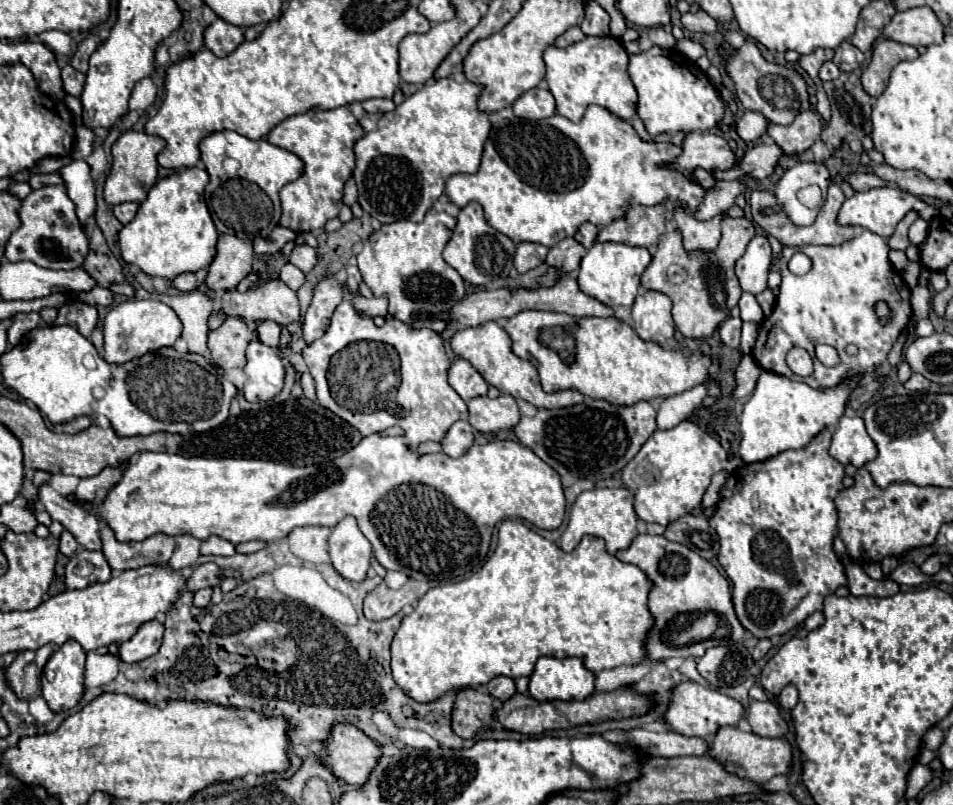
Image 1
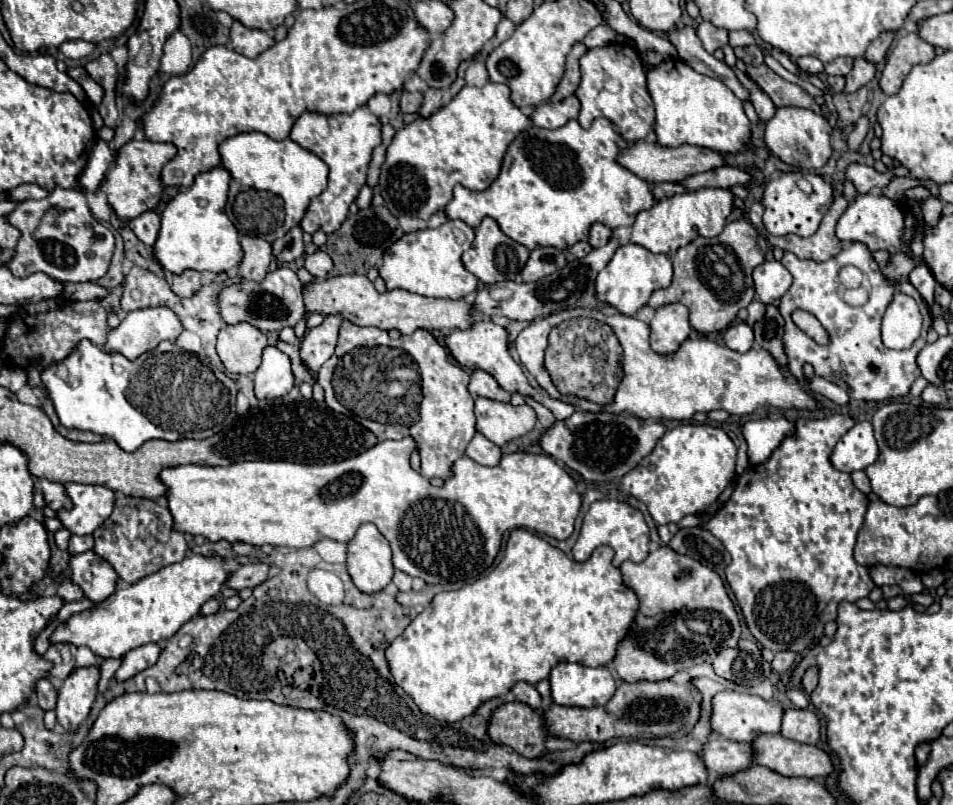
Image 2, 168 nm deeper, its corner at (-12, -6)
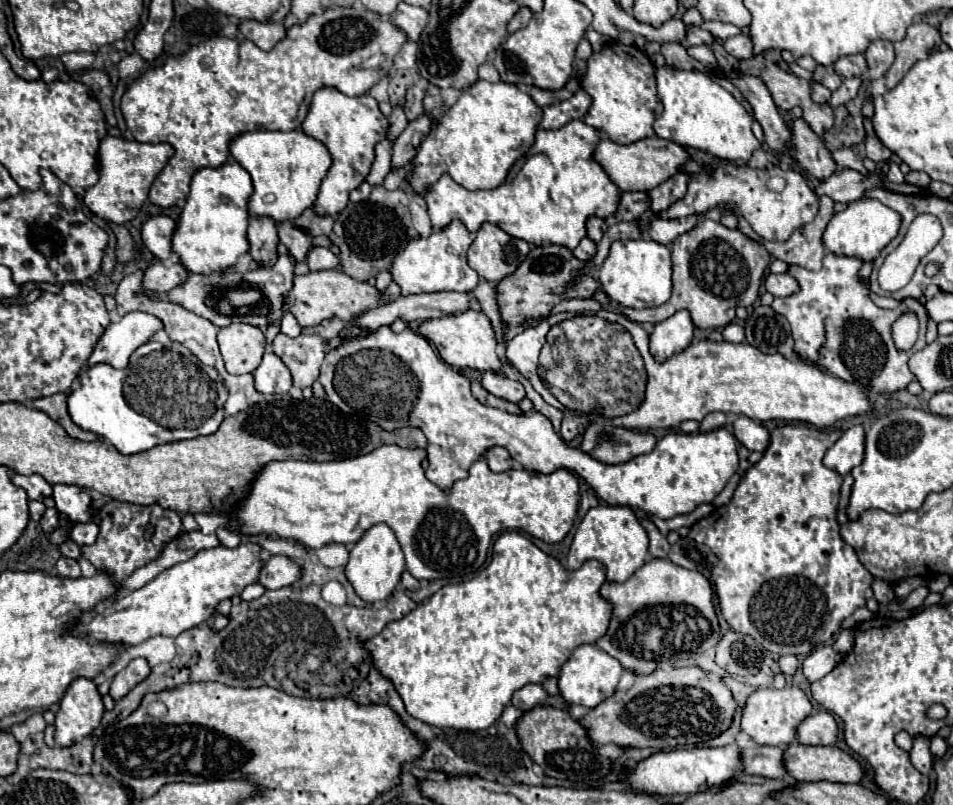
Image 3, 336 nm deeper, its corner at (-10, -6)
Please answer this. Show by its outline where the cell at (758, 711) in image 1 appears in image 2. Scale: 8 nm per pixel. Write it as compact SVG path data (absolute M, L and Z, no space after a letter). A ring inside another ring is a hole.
M788 707L782 717L782 735L798 743L816 745L820 741L820 719L814 711Z

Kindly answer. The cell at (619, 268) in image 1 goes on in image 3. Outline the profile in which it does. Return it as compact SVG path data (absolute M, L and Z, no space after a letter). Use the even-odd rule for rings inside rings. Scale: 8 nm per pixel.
M636 239L636 241L614 241L610 247L610 255L600 267L598 281L602 291L614 299L622 307L640 309L640 307L656 307L670 299L672 293L672 261L670 249L650 241L650 239Z

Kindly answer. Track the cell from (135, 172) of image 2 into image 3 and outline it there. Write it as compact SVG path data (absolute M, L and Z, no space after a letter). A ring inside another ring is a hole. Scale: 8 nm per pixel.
M104 137L100 143L100 179L96 185L86 189L84 203L92 213L102 217L104 221L112 221L118 225L124 225L126 221L132 221L142 203L148 199L148 191L156 175L162 171L162 167L168 163L168 159L174 155L174 149L168 143L138 143L138 141L126 141L118 137Z

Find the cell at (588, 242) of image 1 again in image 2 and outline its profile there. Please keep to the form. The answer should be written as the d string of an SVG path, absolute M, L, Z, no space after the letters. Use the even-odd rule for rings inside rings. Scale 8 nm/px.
M594 223L592 229L590 229L590 245L596 249L596 247L604 247L608 243L612 235L612 229L608 229L606 225L602 223Z

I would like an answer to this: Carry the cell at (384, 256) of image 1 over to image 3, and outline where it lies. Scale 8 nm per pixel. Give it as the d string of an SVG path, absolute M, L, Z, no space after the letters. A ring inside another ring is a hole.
M454 219L448 227L434 231L430 237L410 239L406 249L398 253L390 267L392 281L400 287L400 295L432 291L460 291L460 293L472 291L478 285L478 275L466 263L466 253L470 245L472 237L464 223L458 219Z

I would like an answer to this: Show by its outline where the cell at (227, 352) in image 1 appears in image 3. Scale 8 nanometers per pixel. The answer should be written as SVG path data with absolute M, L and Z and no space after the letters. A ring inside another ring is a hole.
M234 323L218 331L218 345L226 371L232 375L242 375L256 371L264 355L266 339L258 327Z

